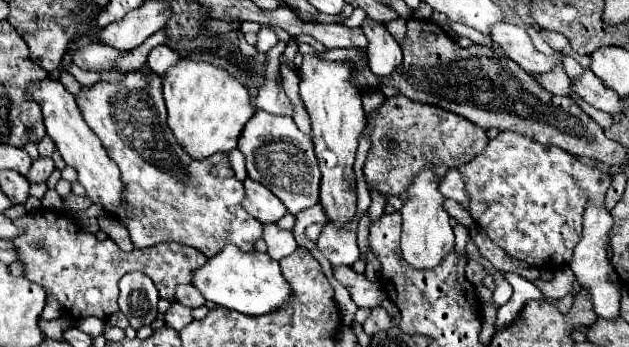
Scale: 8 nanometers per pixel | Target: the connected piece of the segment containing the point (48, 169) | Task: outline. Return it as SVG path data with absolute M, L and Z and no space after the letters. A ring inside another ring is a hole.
M37 157L37 161L33 163L33 167L29 169L27 179L29 179L31 183L47 181L47 179L49 179L49 175L53 173L53 169L55 169L53 159L49 159L49 157Z

